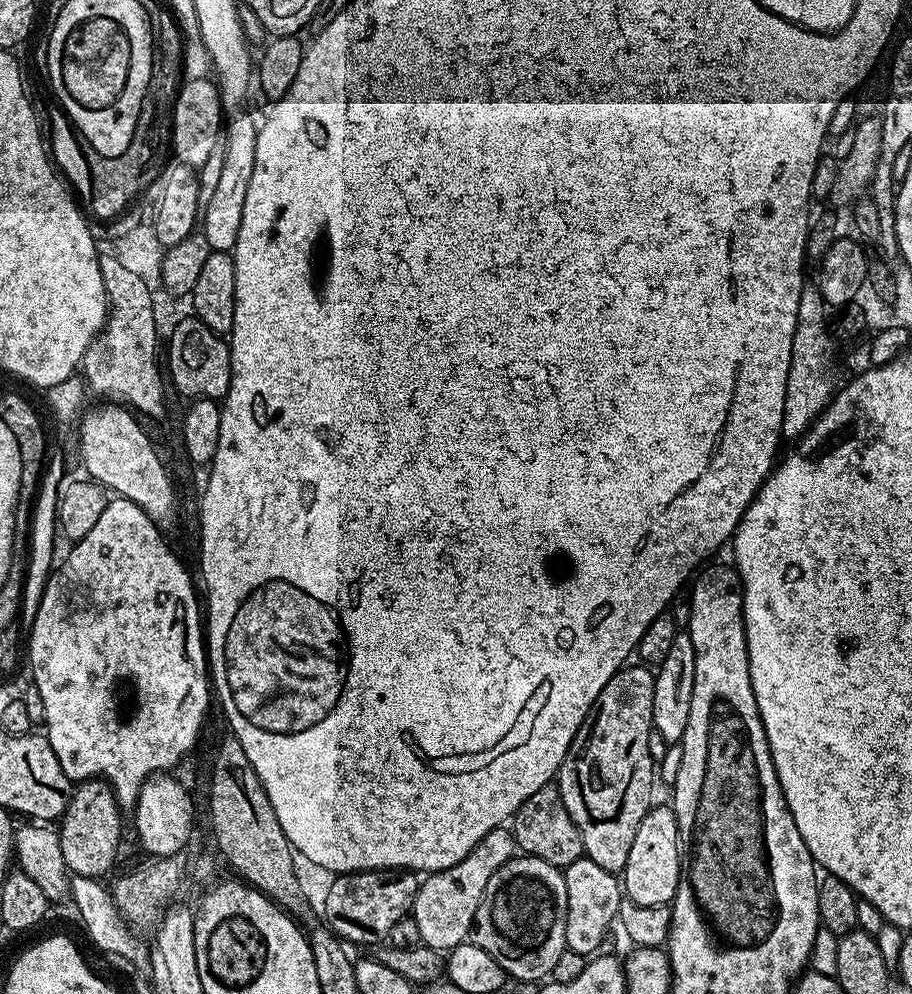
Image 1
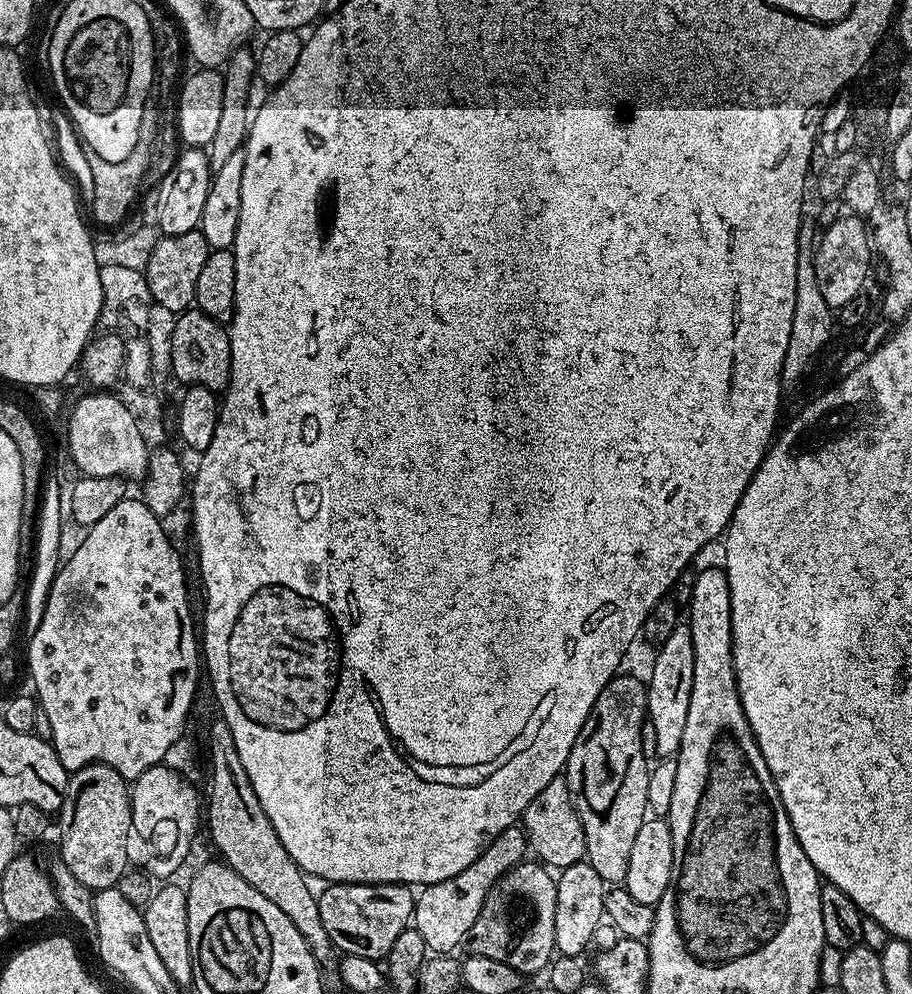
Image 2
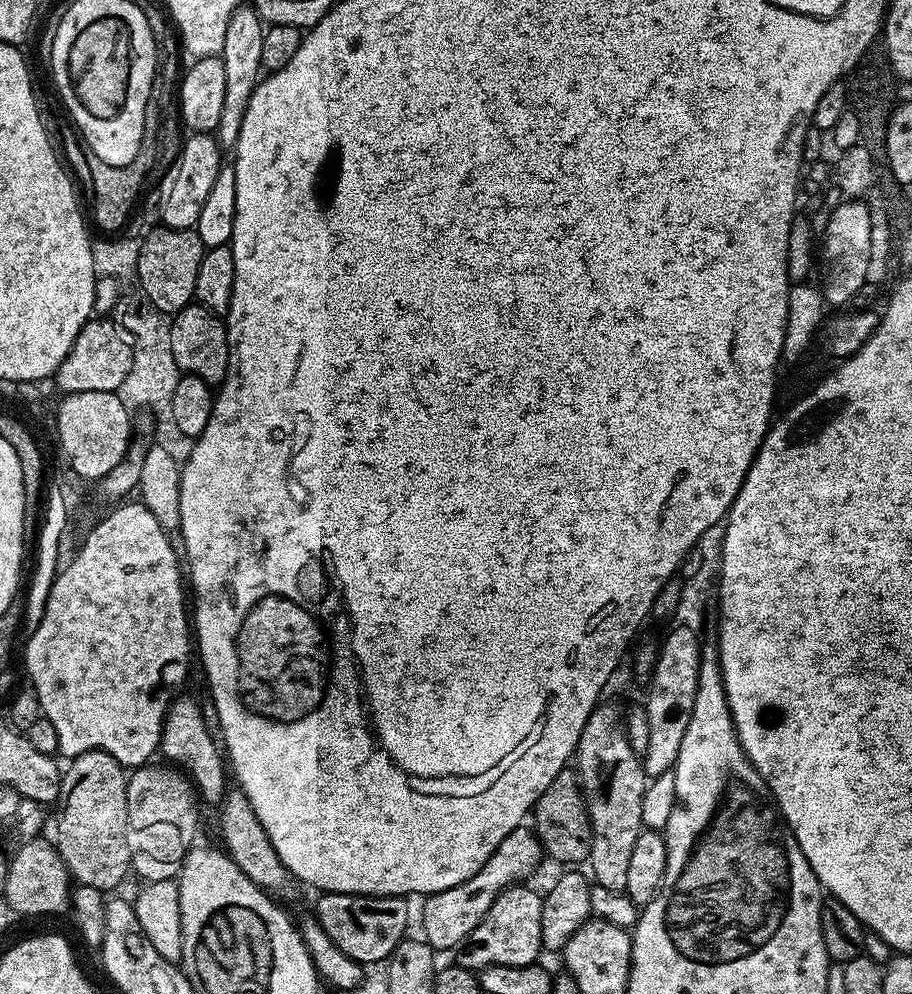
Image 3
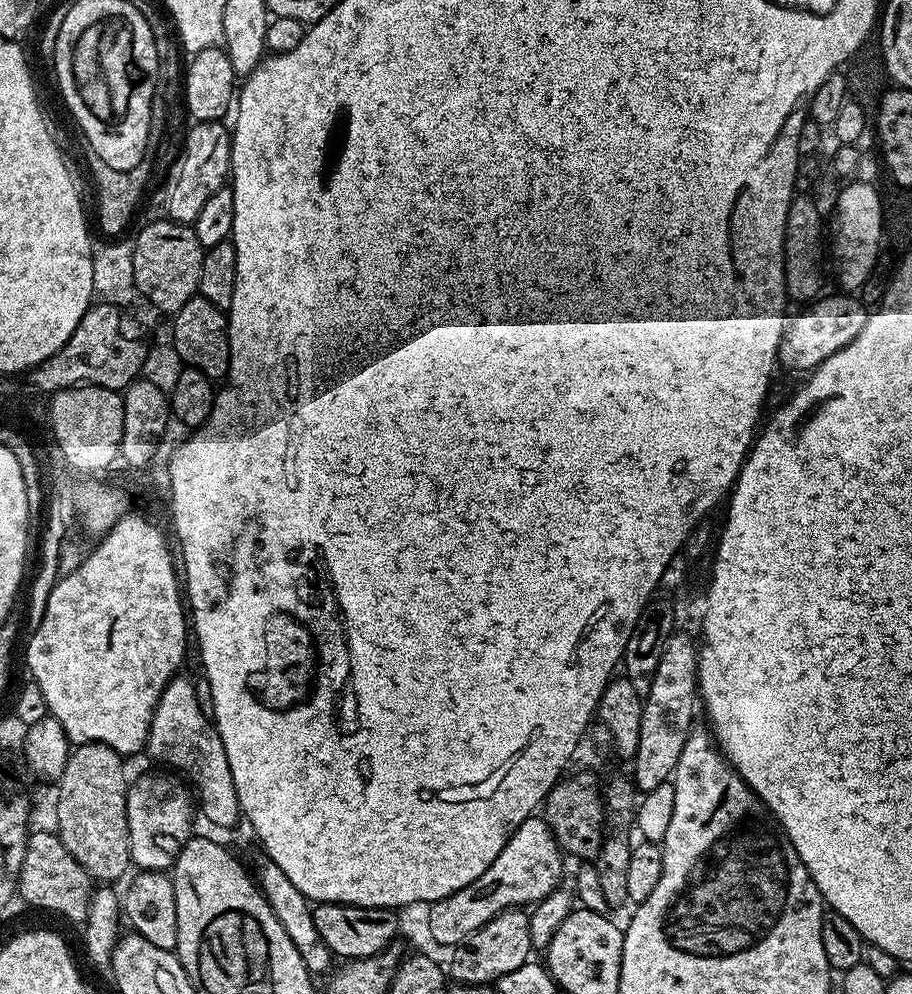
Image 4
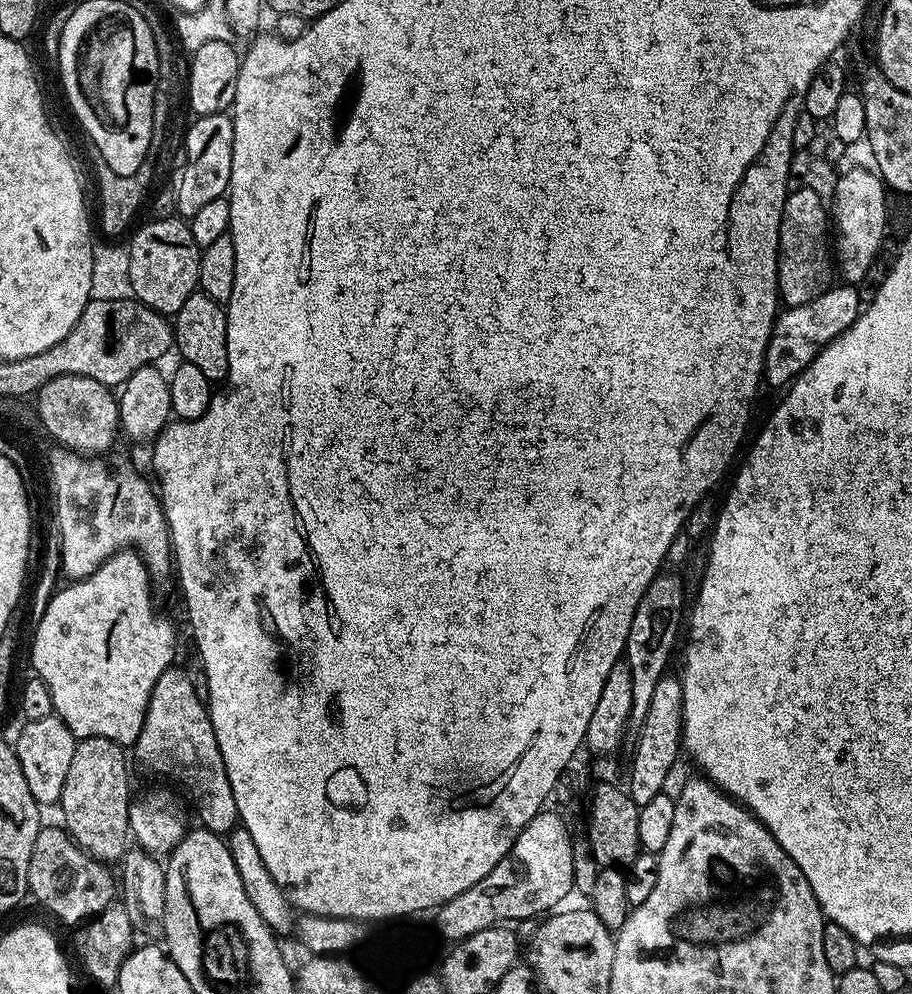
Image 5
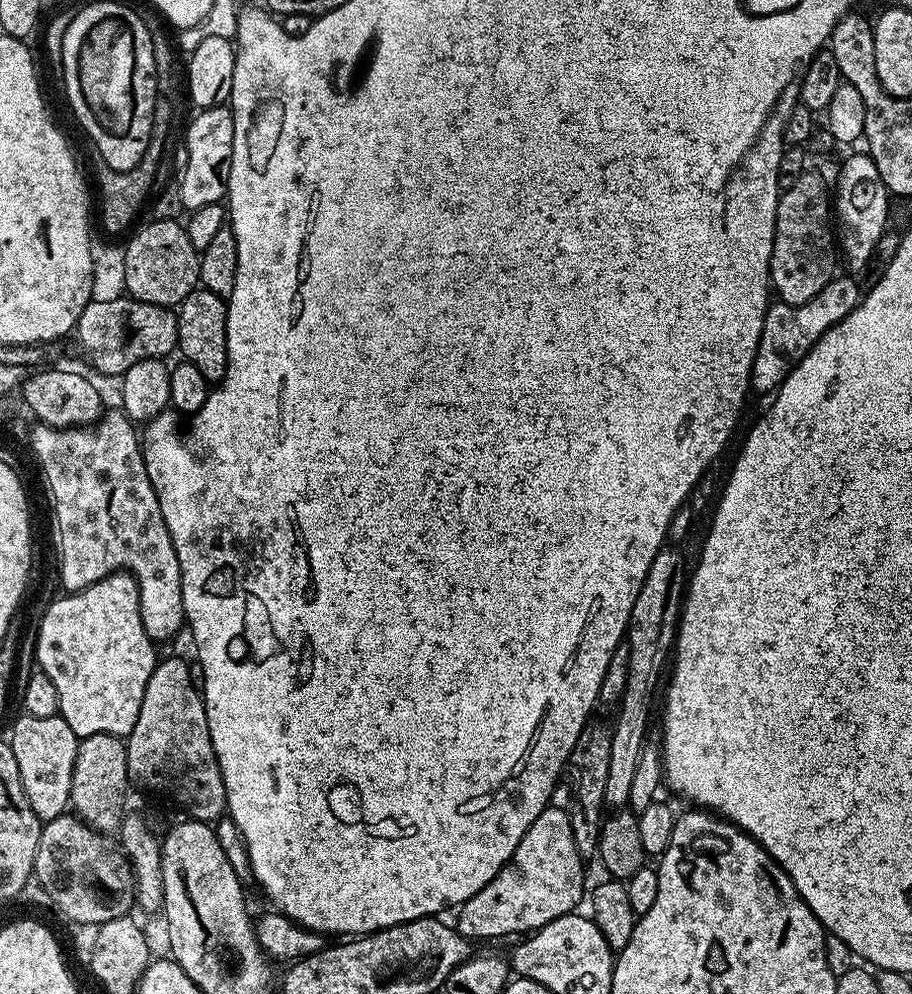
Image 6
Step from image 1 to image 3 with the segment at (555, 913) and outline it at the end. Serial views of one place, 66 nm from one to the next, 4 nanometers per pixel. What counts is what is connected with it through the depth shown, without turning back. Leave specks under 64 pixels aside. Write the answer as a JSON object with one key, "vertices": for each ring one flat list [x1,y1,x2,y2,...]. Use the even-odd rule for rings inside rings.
{"vertices":[[513,886,500,892,486,910,482,922,463,942,458,952,458,963,464,968,483,970,490,966,526,966,541,959,542,908,544,896,528,886]]}

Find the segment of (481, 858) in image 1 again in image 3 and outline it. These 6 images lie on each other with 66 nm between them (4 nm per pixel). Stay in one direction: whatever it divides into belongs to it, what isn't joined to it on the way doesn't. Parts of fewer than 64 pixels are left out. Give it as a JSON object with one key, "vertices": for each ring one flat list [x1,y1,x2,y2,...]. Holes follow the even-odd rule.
{"vertices":[[521,826,506,834,506,838,502,838,502,846,498,846,498,850,490,854,486,866,482,866,482,870,474,874,474,878,458,886,450,886,450,890,436,892,423,901,424,909,420,912,420,924,424,927,423,939,427,940,434,950,459,949,466,937,474,930,474,926,482,922,494,898,498,898,500,892,507,888,527,881,524,879,539,866,540,860,542,861,540,839,531,827]]}

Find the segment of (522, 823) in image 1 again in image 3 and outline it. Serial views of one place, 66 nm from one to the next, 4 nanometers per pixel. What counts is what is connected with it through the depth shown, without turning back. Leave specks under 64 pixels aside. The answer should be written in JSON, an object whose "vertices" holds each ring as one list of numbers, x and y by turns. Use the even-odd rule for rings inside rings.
{"vertices":[[565,770,542,790,536,807,530,813,530,824,534,829,543,855,552,860,557,860,562,866,580,866,589,859,591,854,591,822,588,820,587,806,581,795,580,781,577,773]]}

